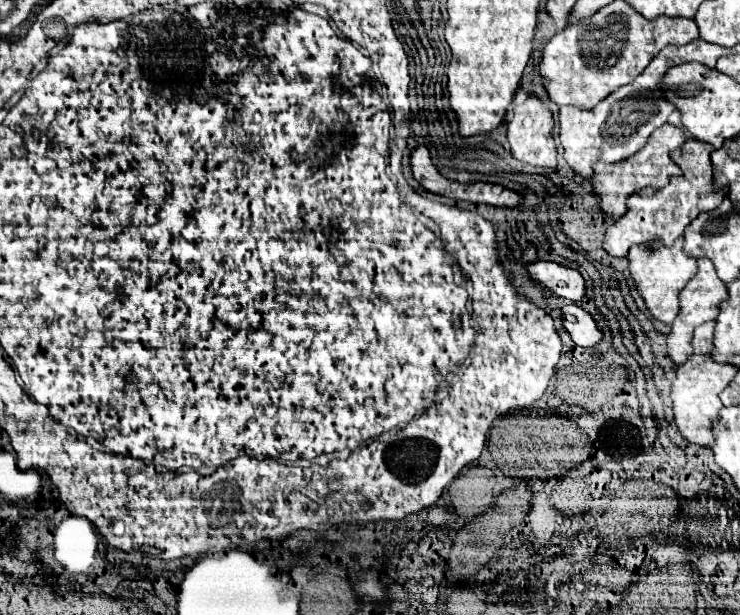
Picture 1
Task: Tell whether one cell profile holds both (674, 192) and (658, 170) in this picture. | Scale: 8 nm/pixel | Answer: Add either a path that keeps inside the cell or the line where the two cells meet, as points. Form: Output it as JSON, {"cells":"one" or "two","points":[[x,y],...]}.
{"cells":"two","points":[[629,197],[639,189],[667,186],[673,177],[680,176],[682,169],[673,161],[671,155],[677,149],[683,148],[686,142]]}

